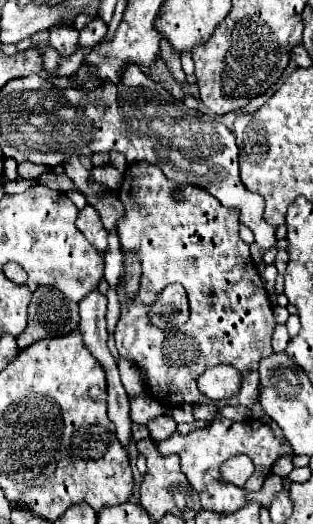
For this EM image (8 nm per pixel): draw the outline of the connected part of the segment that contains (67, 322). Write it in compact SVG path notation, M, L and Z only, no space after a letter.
M38 287L28 305L28 327L16 337L18 347L24 349L34 341L66 335L76 329L80 323L78 303L68 305L67 300L54 287Z

